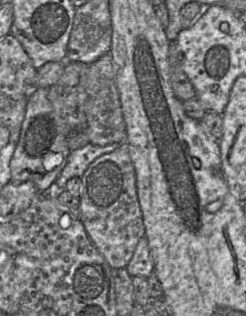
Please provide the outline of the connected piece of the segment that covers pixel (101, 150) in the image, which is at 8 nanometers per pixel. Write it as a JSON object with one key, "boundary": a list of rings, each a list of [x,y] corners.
{"boundary":[[[89,143],[71,151],[67,164],[54,183],[54,191],[64,189],[67,181],[72,177],[80,178],[95,159],[118,149],[120,145],[121,143],[113,143],[105,146],[96,146]]]}

